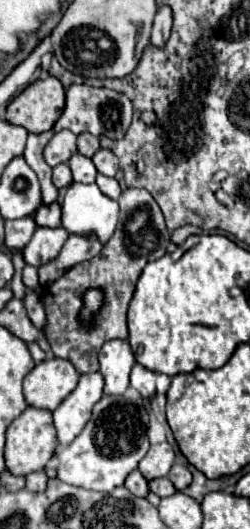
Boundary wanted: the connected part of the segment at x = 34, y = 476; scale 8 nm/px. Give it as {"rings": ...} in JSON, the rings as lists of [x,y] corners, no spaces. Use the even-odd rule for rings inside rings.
{"rings":[[[38,471],[26,476],[26,488],[32,492],[41,492],[46,489],[48,477],[44,471]]]}

